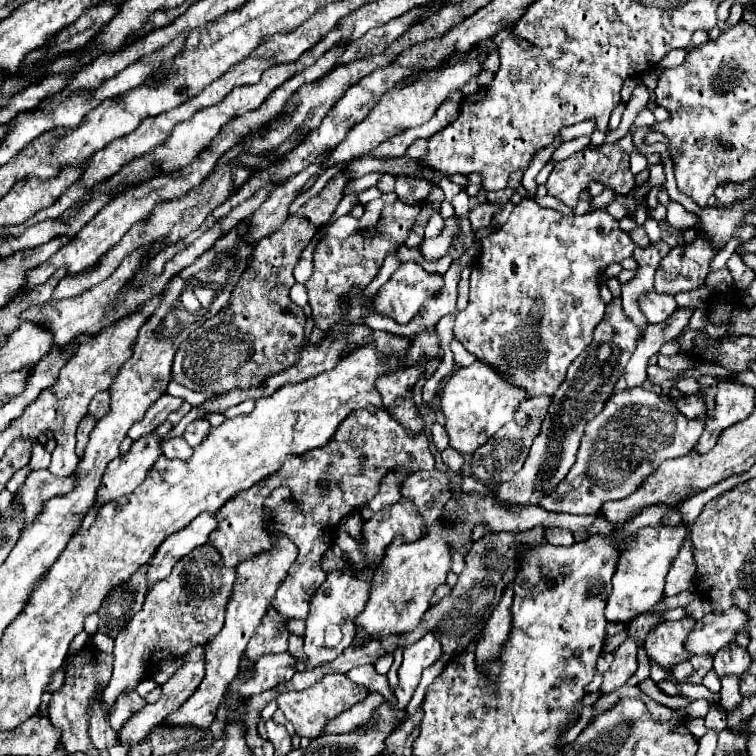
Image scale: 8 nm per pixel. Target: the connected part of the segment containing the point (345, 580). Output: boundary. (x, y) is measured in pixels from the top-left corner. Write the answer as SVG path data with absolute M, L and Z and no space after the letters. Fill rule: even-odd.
M351 564L347 566L347 570L335 570L331 574L327 574L325 586L321 586L321 590L317 590L317 594L313 594L311 598L311 610L307 616L307 630L305 630L305 654L307 660L305 662L295 662L295 670L297 672L305 672L305 670L313 670L325 662L335 660L345 648L351 646L355 634L353 634L353 618L357 618L357 614L361 614L361 610L365 608L365 602L369 600L369 586L371 586L371 576L373 570L365 572L365 574L353 574ZM337 624L343 632L343 638L339 644L325 643L325 628Z

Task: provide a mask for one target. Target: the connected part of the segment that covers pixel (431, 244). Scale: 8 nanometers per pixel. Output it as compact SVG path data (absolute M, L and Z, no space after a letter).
M451 216L451 218L445 218L445 226L441 230L439 236L435 238L425 238L421 242L421 252L423 252L423 258L427 262L437 262L441 260L449 250L451 246L455 246L455 240L459 238L459 218L457 216Z

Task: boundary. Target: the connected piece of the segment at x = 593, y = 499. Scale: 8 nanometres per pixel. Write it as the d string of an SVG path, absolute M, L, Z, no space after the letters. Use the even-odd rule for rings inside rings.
M641 386L613 394L605 402L603 412L587 424L577 452L577 462L559 482L557 490L547 494L539 506L551 512L597 514L605 502L629 496L663 460L691 452L705 430L707 414L701 412L705 412L705 400L701 396L673 398L663 393L657 396L653 390ZM699 414L701 418L695 418Z

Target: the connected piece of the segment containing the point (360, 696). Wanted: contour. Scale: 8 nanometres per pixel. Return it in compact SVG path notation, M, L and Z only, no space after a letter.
M331 674L331 676L323 676L317 684L313 684L313 686L307 688L307 690L281 694L281 696L277 698L277 704L279 704L279 708L285 712L287 720L293 722L295 730L297 730L301 736L313 740L313 738L317 738L317 736L323 732L325 724L327 724L331 718L335 718L337 714L341 714L343 710L351 708L353 704L357 704L357 702L361 702L361 700L365 700L365 698L367 698L367 688L365 688L365 686L357 686L357 684L353 684L351 680L347 680L345 676L335 676L335 674Z

